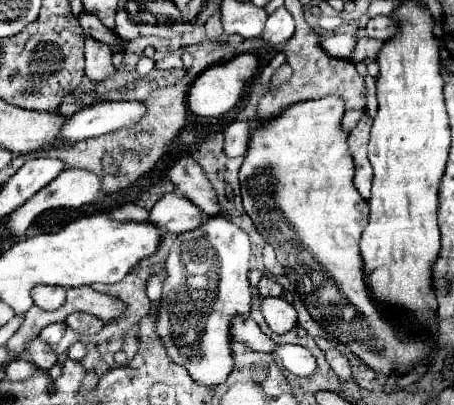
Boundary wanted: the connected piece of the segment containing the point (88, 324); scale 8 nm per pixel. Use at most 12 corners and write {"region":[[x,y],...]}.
{"region":[[71,313],[65,321],[77,333],[93,335],[103,321],[89,313]]}

